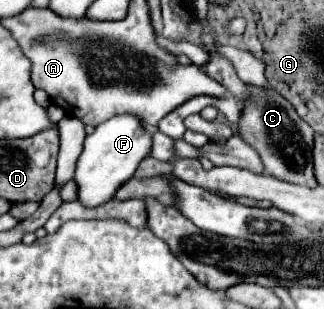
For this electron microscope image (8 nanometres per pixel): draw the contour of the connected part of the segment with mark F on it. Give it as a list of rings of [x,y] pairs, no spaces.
[[[116,115],[104,123],[100,123],[94,133],[86,135],[84,149],[76,161],[74,183],[78,187],[78,201],[84,207],[98,207],[104,201],[114,199],[114,193],[134,177],[140,161],[150,153],[152,137],[140,125],[138,117],[132,115]]]

